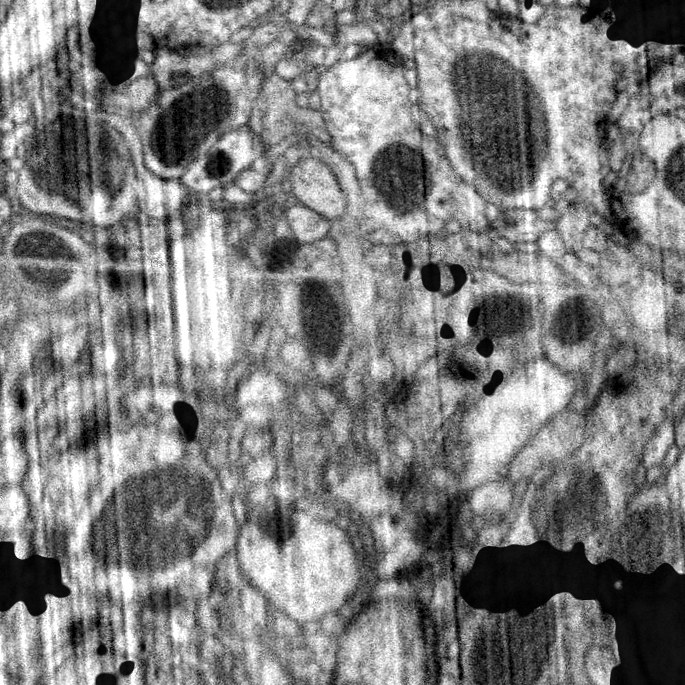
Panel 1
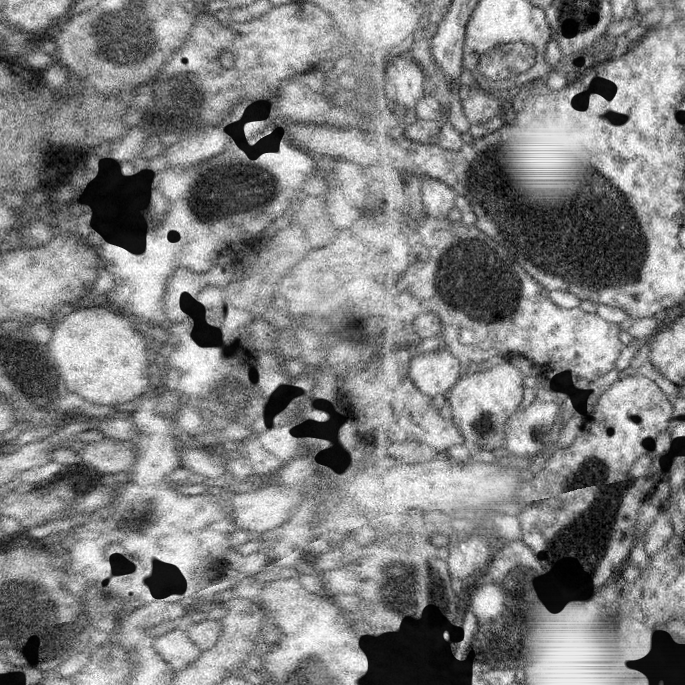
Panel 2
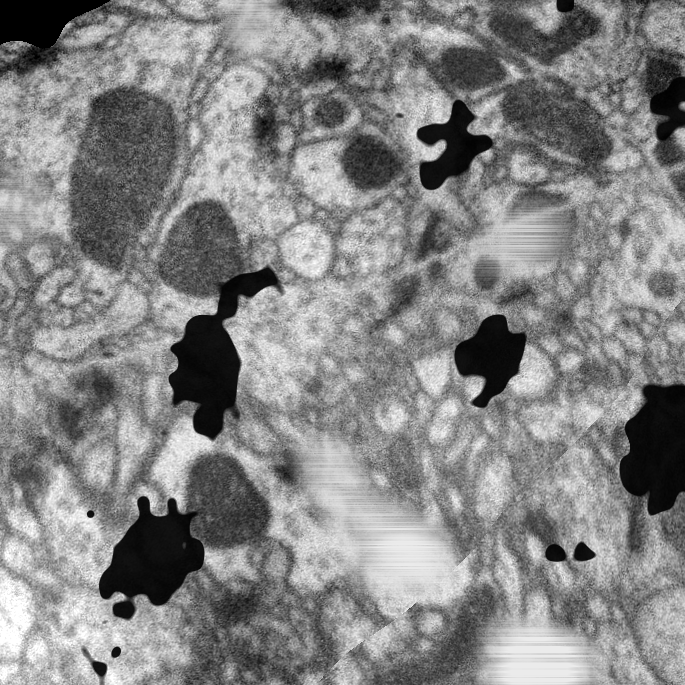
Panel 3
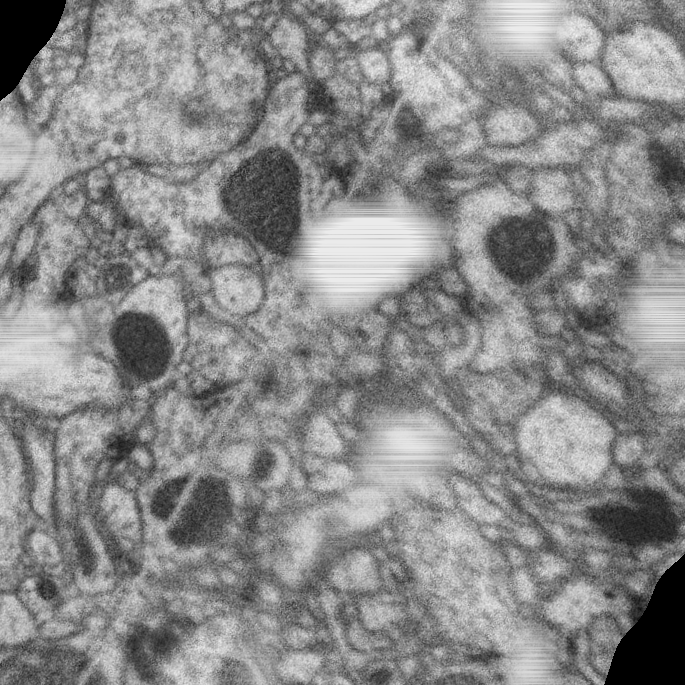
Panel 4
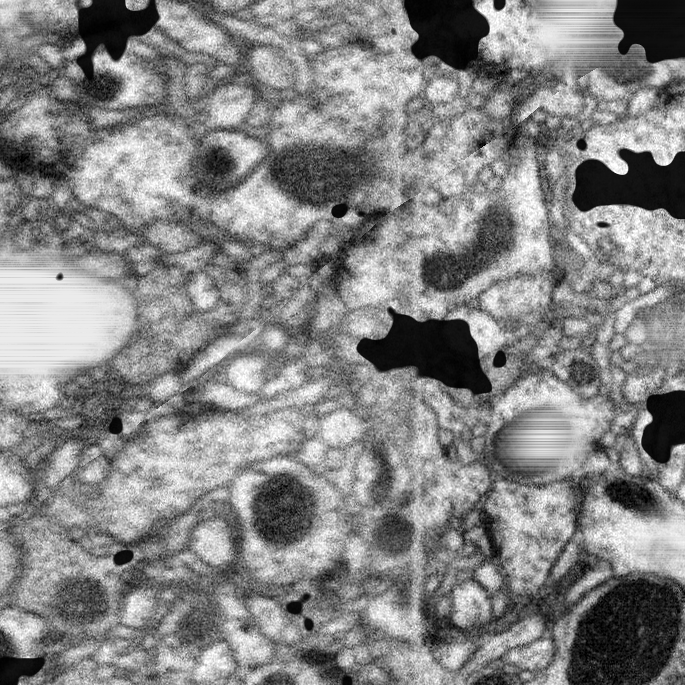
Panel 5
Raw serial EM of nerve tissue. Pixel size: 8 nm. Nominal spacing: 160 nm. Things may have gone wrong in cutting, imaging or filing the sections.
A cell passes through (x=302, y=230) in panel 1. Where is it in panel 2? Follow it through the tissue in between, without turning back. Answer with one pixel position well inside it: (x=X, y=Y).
(x=436, y=373)

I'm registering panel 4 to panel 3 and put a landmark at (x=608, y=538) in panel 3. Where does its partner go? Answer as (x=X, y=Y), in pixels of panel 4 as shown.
(x=500, y=630)

